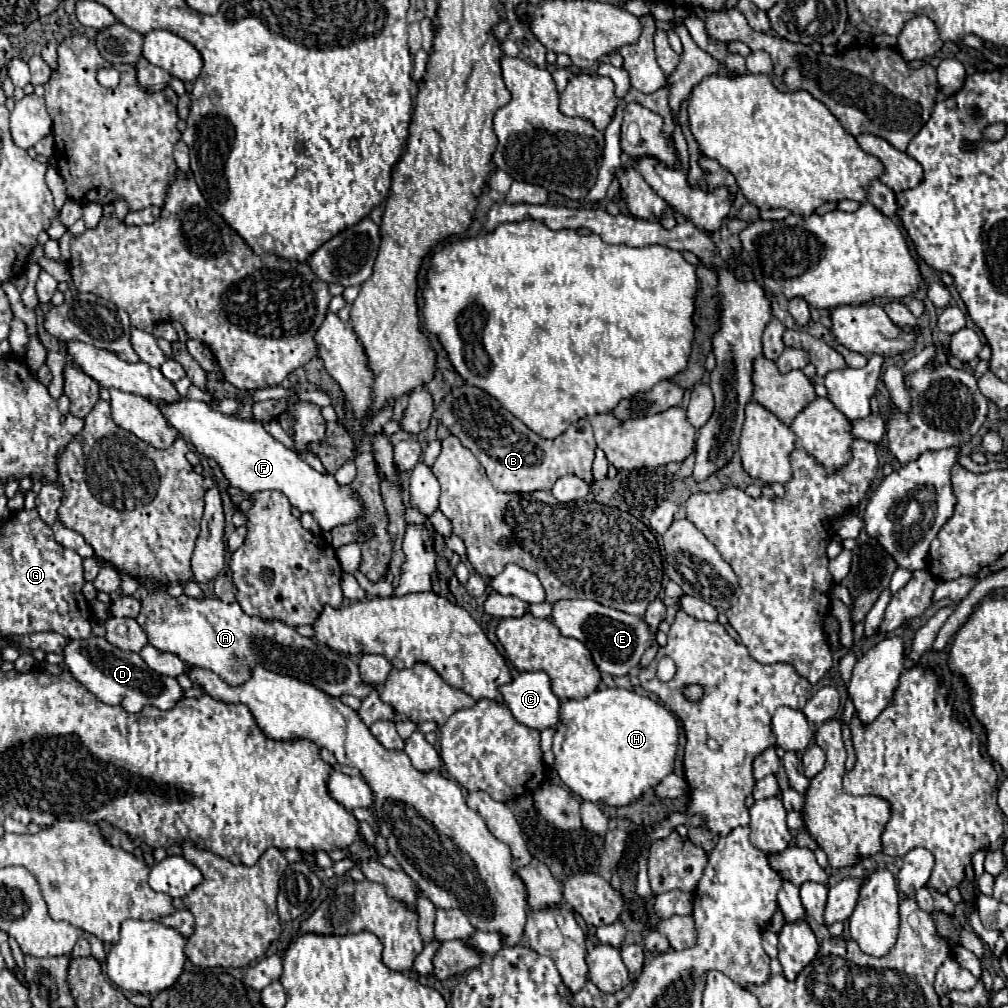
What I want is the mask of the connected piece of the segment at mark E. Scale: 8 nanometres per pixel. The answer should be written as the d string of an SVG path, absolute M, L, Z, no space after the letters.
M575 598L575 600L555 602L551 622L561 630L563 636L577 638L579 642L583 642L591 650L597 668L613 676L629 674L631 668L639 666L643 652L649 646L657 644L655 632L643 618L601 606L599 602L593 602L593 600Z

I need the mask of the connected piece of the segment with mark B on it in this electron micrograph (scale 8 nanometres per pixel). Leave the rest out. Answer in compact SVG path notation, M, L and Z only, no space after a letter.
M471 384L453 388L437 406L437 418L461 440L465 448L475 454L499 492L549 492L555 480L569 474L579 476L587 484L593 482L591 464L595 456L595 438L591 424L585 418L571 424L561 436L543 440L509 410L505 410L493 396Z

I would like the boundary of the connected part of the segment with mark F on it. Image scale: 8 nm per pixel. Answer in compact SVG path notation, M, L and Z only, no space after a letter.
M183 398L175 404L163 404L159 408L169 424L177 428L199 454L213 458L221 466L225 478L235 488L241 488L249 494L259 490L279 490L289 498L291 506L299 508L299 512L313 514L323 532L363 518L363 502L351 484L341 486L333 474L321 474L313 470L293 450L285 448L279 440L267 434L261 422L243 422L211 410L205 402L189 398Z

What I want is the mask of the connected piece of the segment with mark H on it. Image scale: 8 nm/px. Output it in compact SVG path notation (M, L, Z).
M599 688L593 694L589 694L583 700L565 700L561 706L561 724L555 732L553 738L553 754L555 754L555 770L559 774L559 778L563 780L563 784L567 788L571 788L575 794L579 794L583 800L589 802L603 802L607 806L627 806L635 800L639 800L647 790L653 790L667 774L673 772L673 764L675 764L675 754L677 754L677 744L679 744L679 728L675 726L675 718L671 716L671 712L661 706L659 702L653 702L647 696L639 696L633 690L623 690L623 688Z

